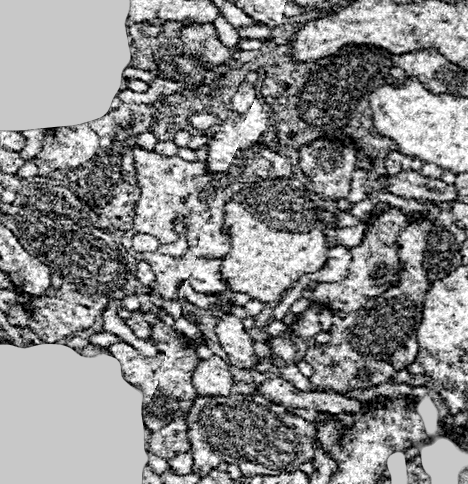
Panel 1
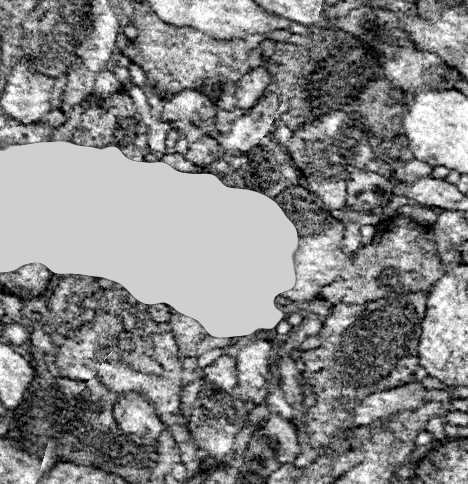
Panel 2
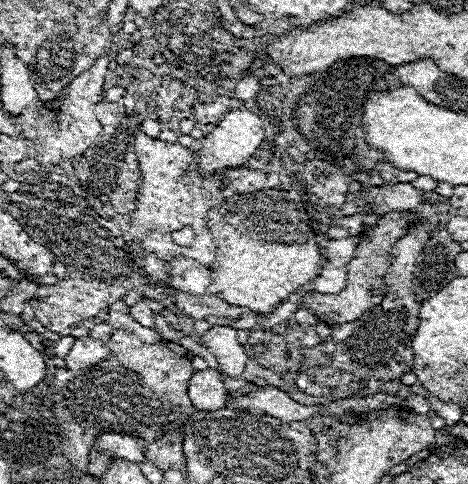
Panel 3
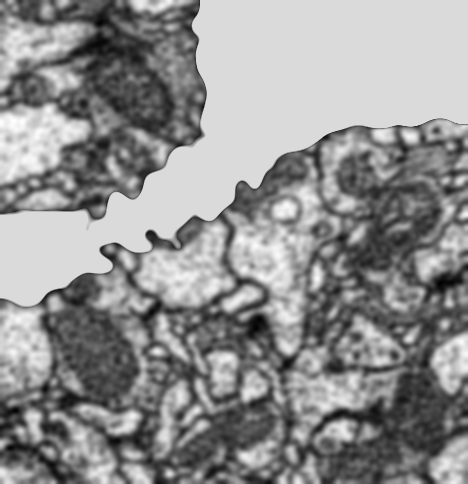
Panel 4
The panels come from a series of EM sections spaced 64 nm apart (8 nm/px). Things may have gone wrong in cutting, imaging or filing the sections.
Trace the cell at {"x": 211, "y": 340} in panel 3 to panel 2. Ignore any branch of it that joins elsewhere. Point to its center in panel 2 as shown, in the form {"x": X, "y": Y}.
{"x": 253, "y": 363}

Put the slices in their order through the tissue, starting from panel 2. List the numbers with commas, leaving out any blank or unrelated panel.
2, 4, 1, 3

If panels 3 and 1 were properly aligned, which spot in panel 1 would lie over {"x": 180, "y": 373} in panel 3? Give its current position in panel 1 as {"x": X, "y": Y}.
{"x": 184, "y": 361}

